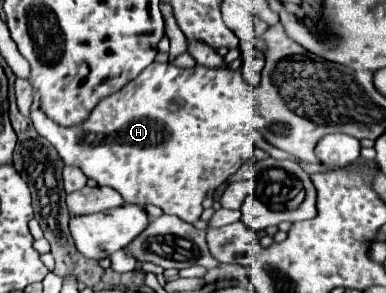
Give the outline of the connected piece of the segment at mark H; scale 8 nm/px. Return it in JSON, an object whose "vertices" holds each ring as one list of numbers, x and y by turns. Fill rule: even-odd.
{"vertices":[[150,63,124,89,104,97,88,115,88,119,74,127,62,127,44,111,40,97,34,97,30,119,36,131,46,137,66,165,76,165,86,177,98,185,116,189,126,203,156,205,168,215,176,215,186,223,196,223,204,211,202,199,210,189,220,187,234,175,244,161,252,159,256,143,250,127,250,93,252,87,244,81,240,71,208,69,194,65,180,69,170,63]]}

